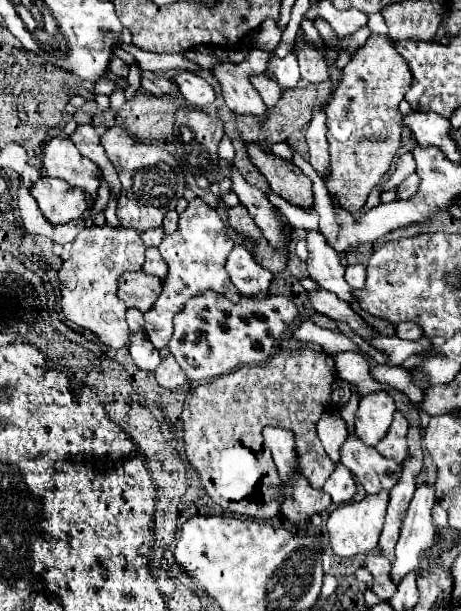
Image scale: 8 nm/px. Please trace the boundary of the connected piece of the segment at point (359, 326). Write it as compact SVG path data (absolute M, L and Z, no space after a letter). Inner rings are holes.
M312 290L312 292L308 292L308 300L316 312L320 312L336 322L346 322L350 328L358 330L358 334L362 334L364 338L370 338L376 334L346 302L338 300L336 294L330 294L326 290Z

